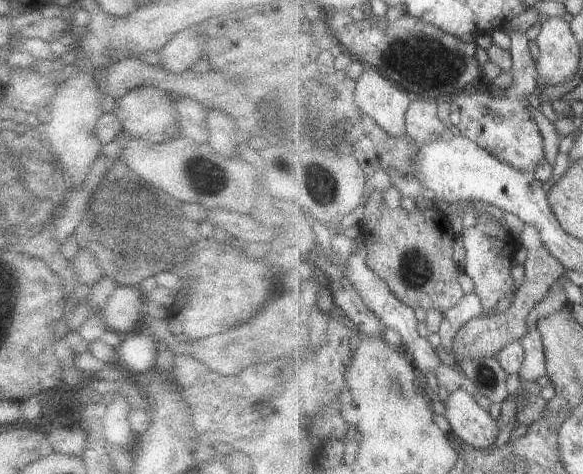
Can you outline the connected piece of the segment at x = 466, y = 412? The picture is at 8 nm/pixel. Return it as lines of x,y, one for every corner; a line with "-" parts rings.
468,385
454,390
447,397
444,416
451,426
450,433
474,448
487,448
496,443
499,423
488,409
477,401
477,394

